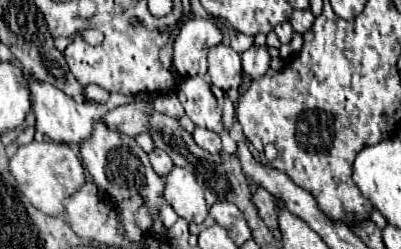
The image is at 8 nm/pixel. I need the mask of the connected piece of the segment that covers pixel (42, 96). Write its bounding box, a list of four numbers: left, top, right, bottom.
[22,69,140,145]

